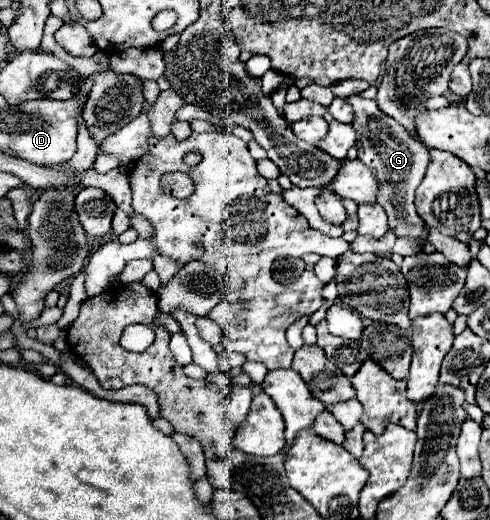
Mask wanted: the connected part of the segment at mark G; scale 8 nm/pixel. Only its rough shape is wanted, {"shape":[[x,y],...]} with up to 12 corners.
{"shape":[[347,96],[359,158],[379,182],[389,230],[427,244],[413,196],[427,146],[381,112]]}

